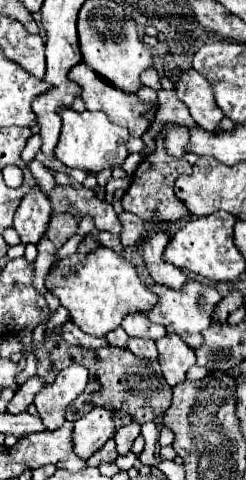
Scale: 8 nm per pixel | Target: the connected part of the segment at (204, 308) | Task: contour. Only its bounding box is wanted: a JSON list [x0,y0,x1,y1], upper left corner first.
[146,279,222,347]

